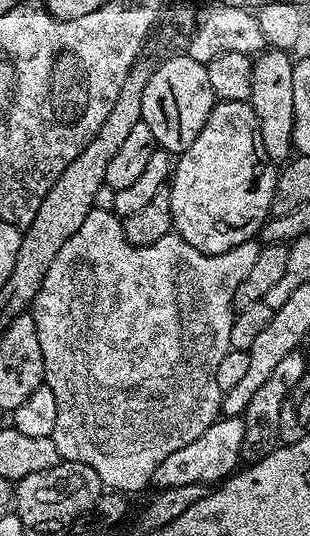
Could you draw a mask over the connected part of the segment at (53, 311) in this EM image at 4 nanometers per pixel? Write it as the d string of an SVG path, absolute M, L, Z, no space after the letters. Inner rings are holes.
M91 210L88 216L84 216L84 224L80 224L80 228L76 228L74 235L68 240L68 244L64 244L64 248L60 248L60 252L56 252L56 260L52 260L52 266L48 268L46 275L42 277L42 283L38 289L38 295L32 303L32 313L34 323L36 324L36 336L40 336L40 352L44 352L44 368L46 376L44 385L52 388L52 392L56 395L56 428L52 435L56 448L58 449L59 459L68 462L79 462L80 464L88 464L88 468L92 468L92 472L96 472L96 476L100 476L103 487L109 488L114 492L121 492L127 496L133 496L137 490L142 490L145 486L149 487L152 483L152 472L156 472L164 459L172 452L184 448L184 444L192 444L192 440L196 440L209 428L211 424L220 416L222 408L223 390L216 384L216 368L220 364L220 360L224 360L224 356L230 351L230 337L232 336L232 324L234 323L235 308L234 296L236 288L240 288L240 280L244 280L244 276L248 276L248 271L252 269L252 264L256 264L256 256L260 249L257 241L251 240L240 244L236 248L232 248L228 252L220 252L219 254L205 254L196 248L192 248L192 244L188 244L181 238L179 234L173 232L165 234L160 240L156 240L154 244L144 244L143 246L134 246L124 236L124 228L122 227L122 219L117 214L109 210Z

